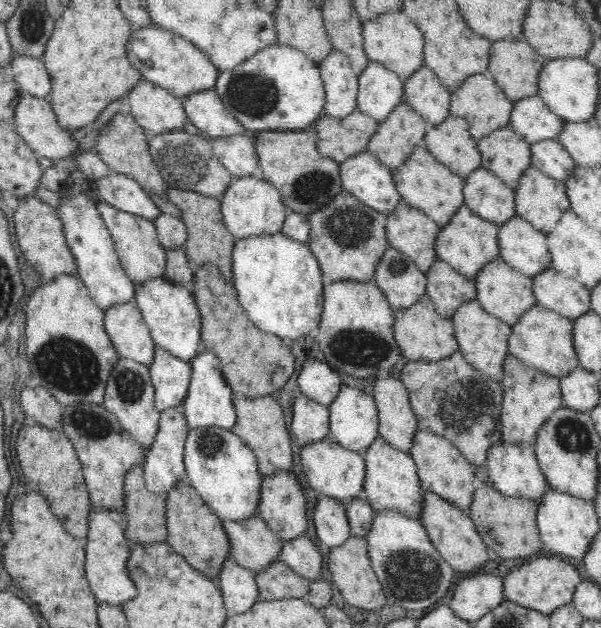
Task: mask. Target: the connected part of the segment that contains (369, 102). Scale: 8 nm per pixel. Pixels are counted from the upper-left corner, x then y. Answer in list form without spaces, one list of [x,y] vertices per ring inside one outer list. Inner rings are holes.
[[[367,61],[366,68],[358,74],[357,110],[377,121],[383,121],[396,105],[404,102],[403,78],[378,61]]]

